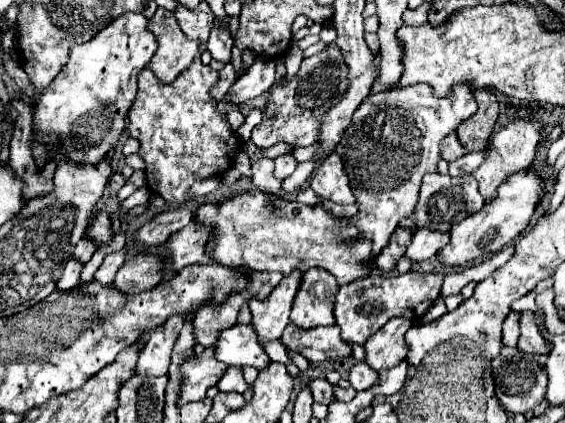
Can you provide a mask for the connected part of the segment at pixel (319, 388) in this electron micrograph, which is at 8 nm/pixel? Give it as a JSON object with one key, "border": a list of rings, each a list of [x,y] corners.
{"border":[[[317,377],[309,383],[311,387],[311,393],[313,393],[313,399],[317,403],[325,403],[329,405],[331,401],[335,401],[335,391],[333,391],[333,385],[325,379],[325,377]]]}

